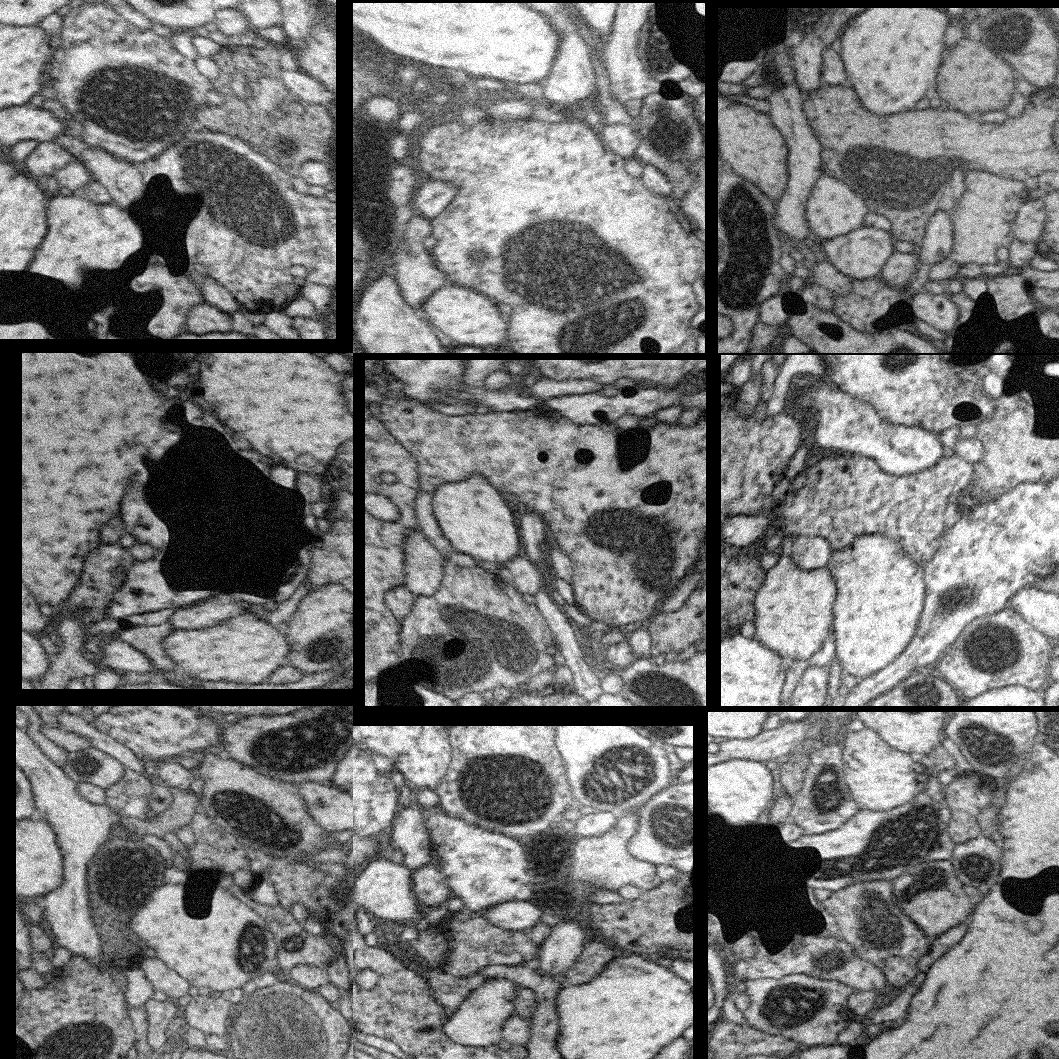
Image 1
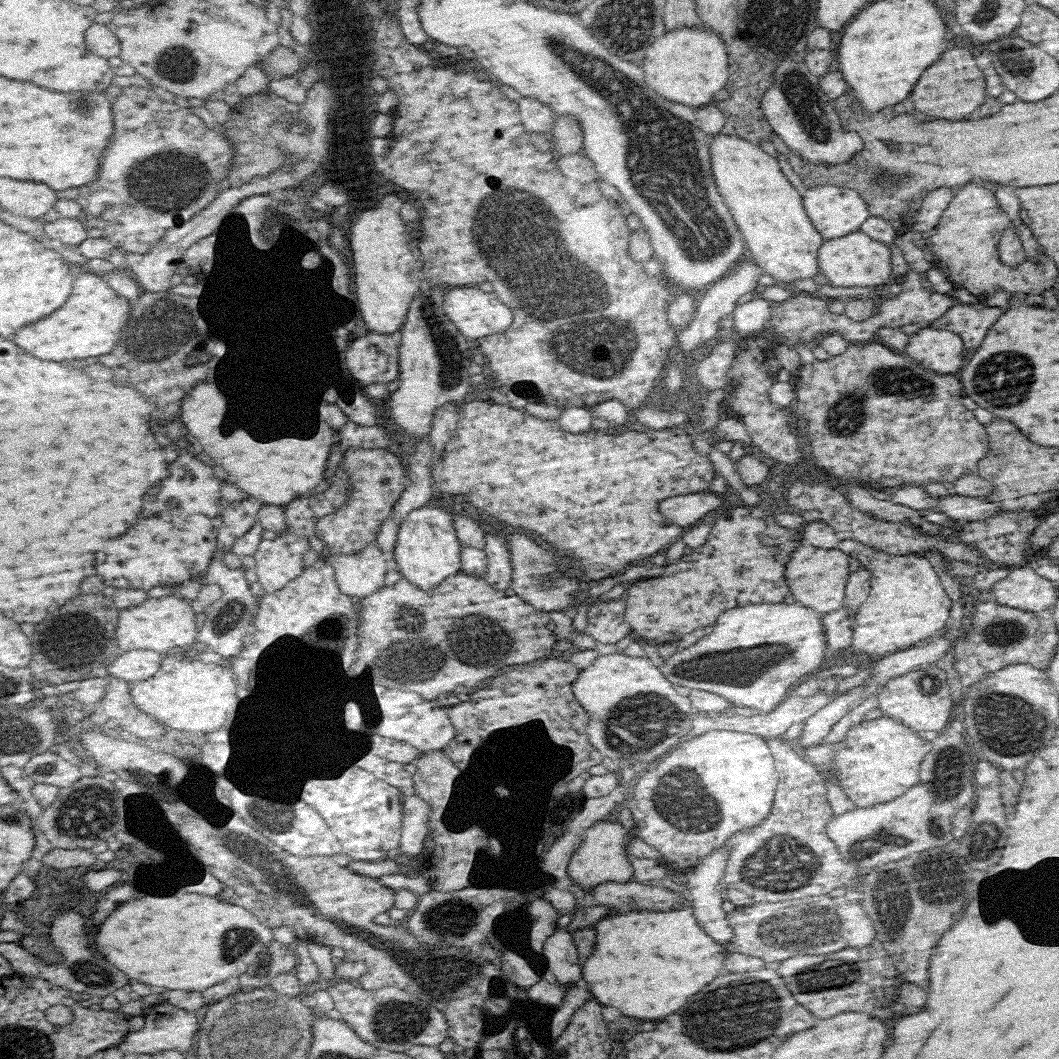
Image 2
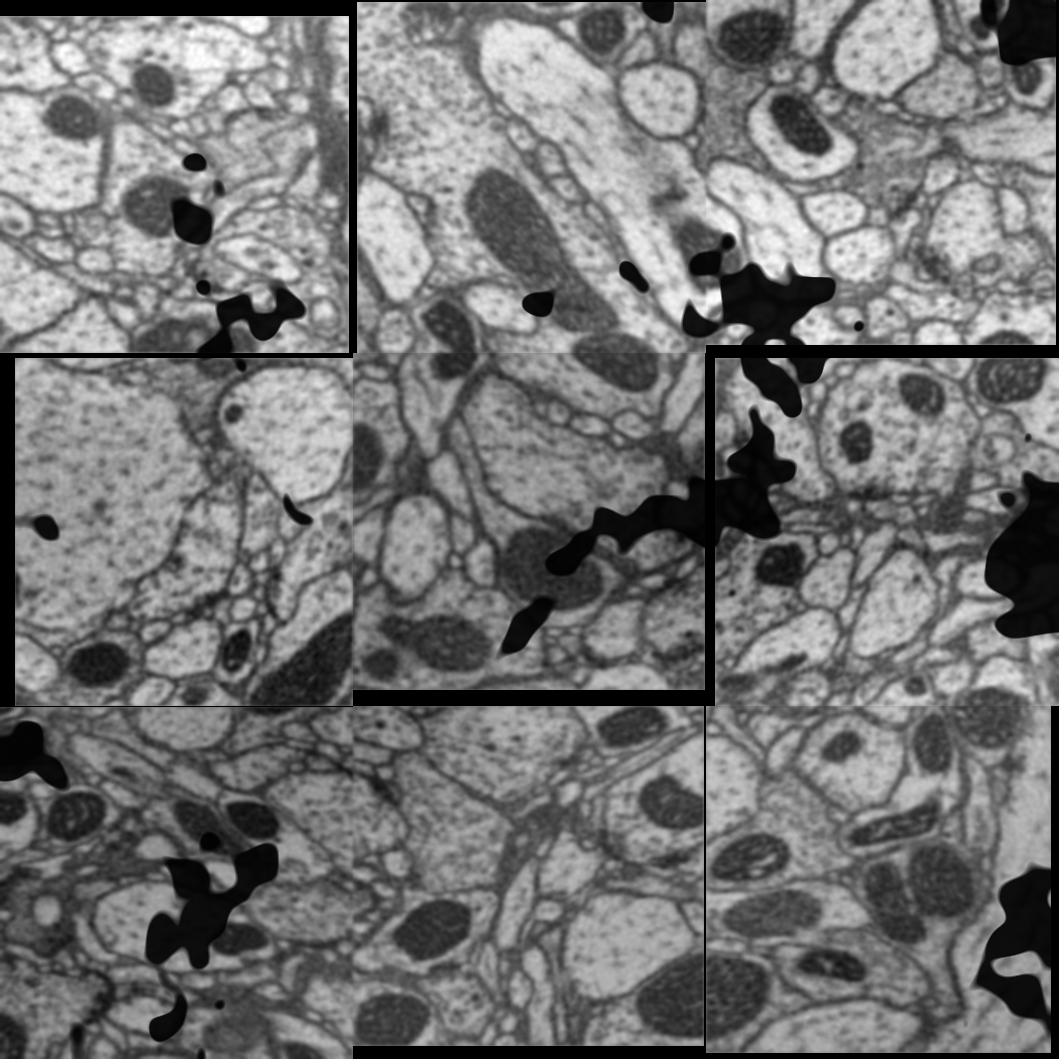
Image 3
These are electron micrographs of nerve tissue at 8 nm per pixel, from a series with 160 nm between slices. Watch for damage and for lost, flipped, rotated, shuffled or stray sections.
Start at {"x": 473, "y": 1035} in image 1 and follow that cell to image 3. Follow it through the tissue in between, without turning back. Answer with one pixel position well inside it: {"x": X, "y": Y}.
{"x": 519, "y": 900}

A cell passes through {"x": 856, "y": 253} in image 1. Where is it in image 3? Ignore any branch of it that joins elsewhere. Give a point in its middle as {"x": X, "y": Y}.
{"x": 864, "y": 255}

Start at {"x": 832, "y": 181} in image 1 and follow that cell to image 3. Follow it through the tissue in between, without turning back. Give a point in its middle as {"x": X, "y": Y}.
{"x": 834, "y": 212}

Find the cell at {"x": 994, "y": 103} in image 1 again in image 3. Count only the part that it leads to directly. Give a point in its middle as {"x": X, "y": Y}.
{"x": 951, "y": 89}

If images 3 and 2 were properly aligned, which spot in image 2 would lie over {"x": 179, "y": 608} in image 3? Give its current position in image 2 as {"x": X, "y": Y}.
{"x": 152, "y": 584}

